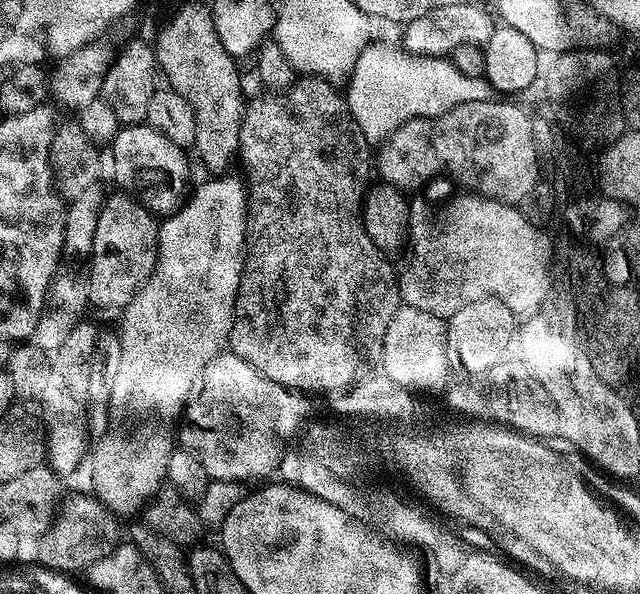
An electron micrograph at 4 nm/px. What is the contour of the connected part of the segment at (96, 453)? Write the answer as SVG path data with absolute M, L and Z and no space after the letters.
M212 176L200 187L191 191L190 197L175 214L169 214L159 223L156 231L156 262L152 269L152 274L144 281L135 296L128 301L127 306L123 307L118 325L120 335L120 365L119 373L115 378L114 392L110 394L108 417L110 425L104 434L95 439L94 445L90 450L90 466L92 462L92 492L100 499L113 515L126 516L137 511L139 513L145 504L161 489L166 474L166 464L170 460L174 449L174 427L178 419L185 413L186 407L193 398L200 392L200 387L204 385L204 373L210 364L228 345L228 333L232 327L232 309L236 303L236 293L240 287L240 271L242 269L242 247L244 244L244 232L246 229L246 217L248 206L246 199L246 187L239 177L228 178L229 176Z

